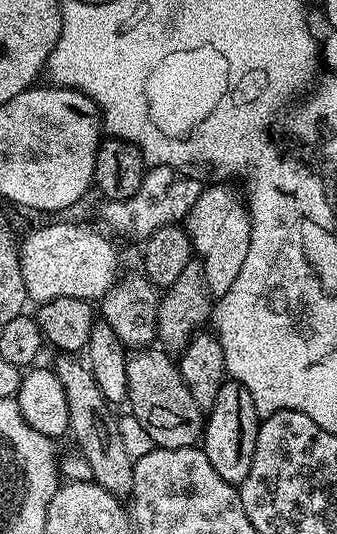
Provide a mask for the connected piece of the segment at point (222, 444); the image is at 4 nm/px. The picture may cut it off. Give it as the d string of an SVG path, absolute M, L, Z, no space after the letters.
M226 379L219 386L219 394L212 408L208 409L207 419L203 424L203 451L211 466L215 466L215 474L219 474L223 482L240 486L247 474L251 474L258 423L257 407L251 398L251 390L247 390L247 386L237 380Z

